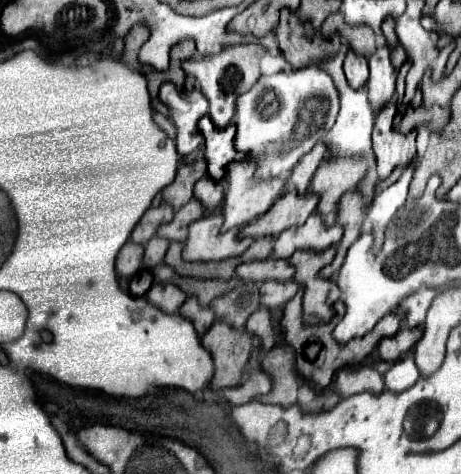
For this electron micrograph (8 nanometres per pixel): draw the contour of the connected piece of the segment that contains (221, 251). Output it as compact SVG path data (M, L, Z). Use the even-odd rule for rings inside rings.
M213 213L207 219L193 221L189 225L187 241L183 243L183 259L185 261L223 261L229 257L241 255L253 239L237 241L239 229L231 229L221 233L223 217L221 213Z

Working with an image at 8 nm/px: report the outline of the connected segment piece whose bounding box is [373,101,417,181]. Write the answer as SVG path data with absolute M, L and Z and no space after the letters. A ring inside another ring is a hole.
M391 101L375 119L373 153L377 161L379 181L387 179L397 167L409 167L417 157L417 151L415 151L417 131L411 131L409 135L397 133L393 129L395 115L397 115L395 103Z

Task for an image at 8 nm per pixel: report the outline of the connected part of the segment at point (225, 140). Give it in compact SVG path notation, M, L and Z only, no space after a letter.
M205 115L199 121L199 131L205 139L205 161L207 161L207 177L213 181L221 181L225 175L225 165L231 161L243 159L239 151L233 147L235 125L227 125L225 129L213 129L213 123Z

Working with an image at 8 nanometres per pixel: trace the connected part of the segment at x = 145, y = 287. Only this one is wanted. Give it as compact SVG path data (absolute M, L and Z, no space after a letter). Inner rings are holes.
M143 267L143 269L131 279L131 283L129 283L129 293L131 293L133 297L143 297L143 295L149 291L151 283L153 283L151 271Z

